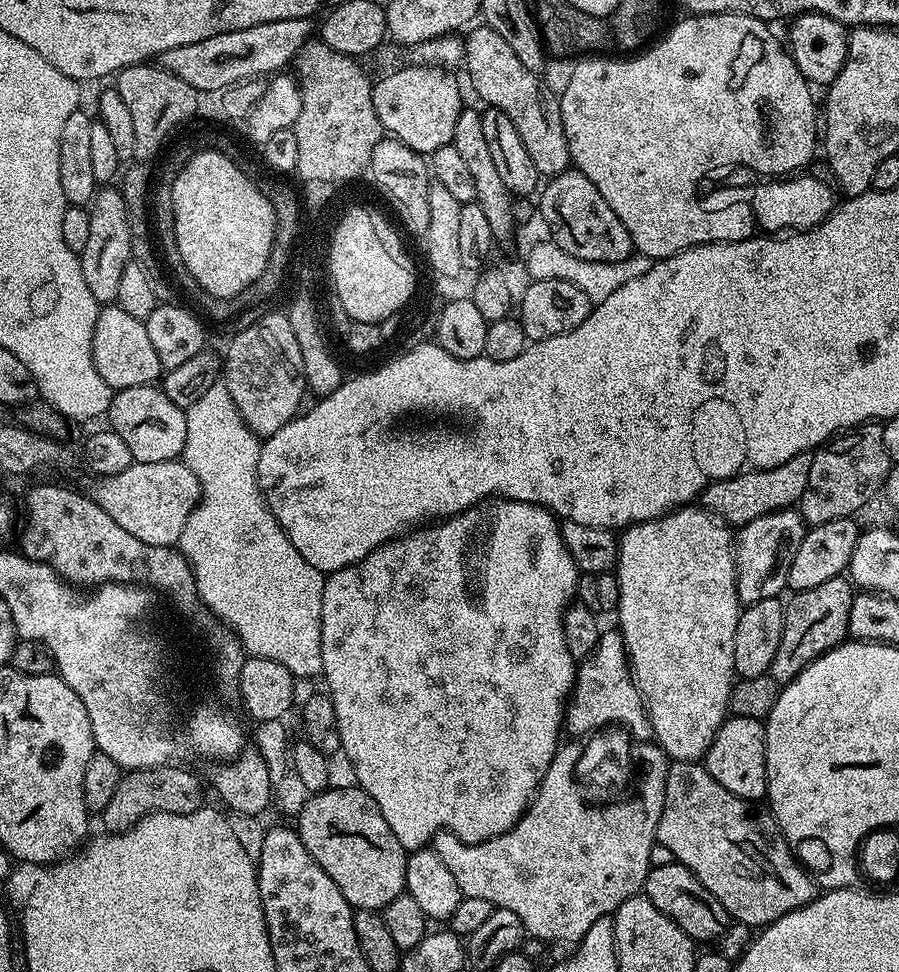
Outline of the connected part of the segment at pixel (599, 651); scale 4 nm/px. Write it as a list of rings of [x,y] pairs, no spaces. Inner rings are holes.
[[[618,630],[613,631],[613,636],[601,635],[594,654],[579,661],[576,685],[566,708],[566,728],[571,735],[585,734],[588,728],[611,723],[631,725],[645,739],[652,736],[652,724],[644,711],[644,699],[632,675],[627,642]]]

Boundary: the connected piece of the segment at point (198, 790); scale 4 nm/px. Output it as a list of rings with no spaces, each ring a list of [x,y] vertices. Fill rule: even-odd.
[[[165,766],[162,768],[143,768],[137,772],[121,775],[118,790],[106,802],[102,813],[103,831],[108,834],[125,832],[134,827],[142,818],[155,812],[170,814],[190,814],[194,810],[205,807],[204,788],[200,780],[184,766]]]

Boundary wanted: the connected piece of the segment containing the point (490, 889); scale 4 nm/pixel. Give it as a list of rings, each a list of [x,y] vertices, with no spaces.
[[[648,742],[643,749],[644,753],[638,759],[638,779],[634,791],[617,808],[604,809],[604,812],[585,808],[572,785],[572,766],[580,756],[577,748],[557,748],[550,762],[550,770],[546,770],[523,818],[513,828],[477,844],[462,842],[462,838],[452,832],[441,830],[434,834],[430,847],[438,854],[438,858],[442,858],[450,874],[454,874],[454,882],[458,882],[461,897],[486,898],[493,908],[511,910],[513,914],[518,914],[518,918],[522,918],[522,926],[529,937],[545,942],[579,942],[586,930],[598,922],[598,918],[612,916],[622,906],[622,902],[643,889],[649,870],[650,846],[656,843],[658,822],[666,802],[670,763],[668,756],[655,742]]]

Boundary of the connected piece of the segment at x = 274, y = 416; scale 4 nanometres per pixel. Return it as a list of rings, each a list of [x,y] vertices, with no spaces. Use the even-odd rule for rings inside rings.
[[[268,312],[258,317],[229,342],[228,357],[222,360],[222,383],[255,436],[270,437],[296,417],[306,397],[306,385],[302,350],[298,350],[298,338],[294,338],[292,321],[285,313]]]

